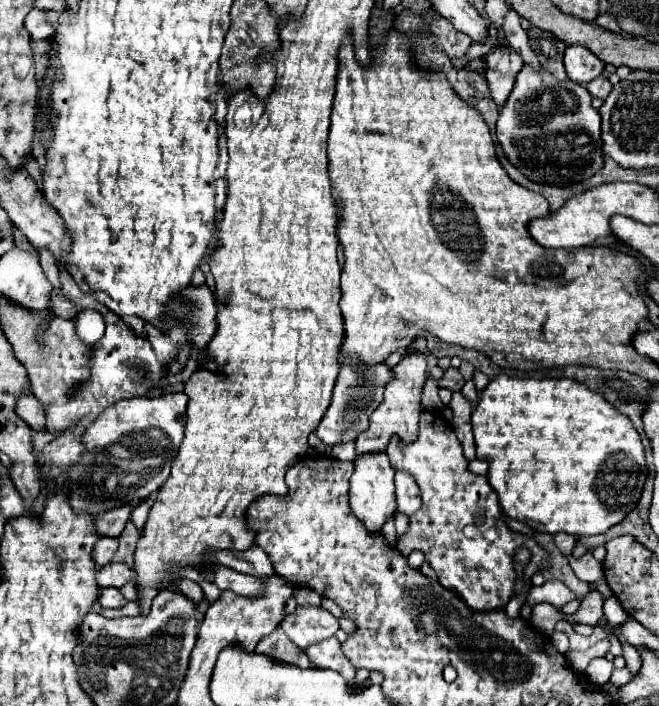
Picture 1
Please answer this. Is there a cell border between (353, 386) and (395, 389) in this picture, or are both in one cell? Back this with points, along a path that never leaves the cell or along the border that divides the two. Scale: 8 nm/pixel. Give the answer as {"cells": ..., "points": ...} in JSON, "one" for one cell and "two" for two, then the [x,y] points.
{"cells":"two","points":[[355,442],[358,434],[369,426],[370,414],[375,411],[383,400],[385,385],[392,379],[392,369]]}

